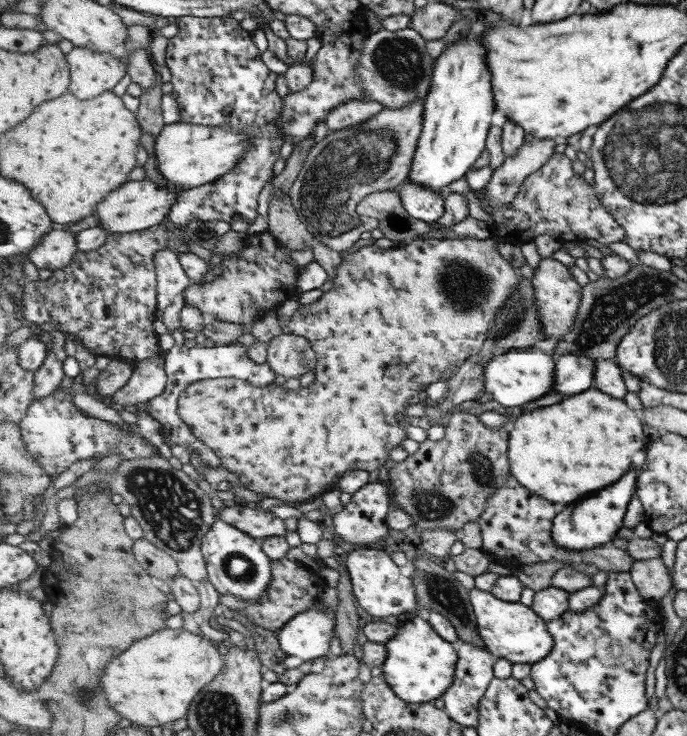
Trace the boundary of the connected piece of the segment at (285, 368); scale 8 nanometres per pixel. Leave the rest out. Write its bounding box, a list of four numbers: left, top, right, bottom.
[268,333,318,379]

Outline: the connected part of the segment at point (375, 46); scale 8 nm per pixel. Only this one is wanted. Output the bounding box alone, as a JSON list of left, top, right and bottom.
[357,27,436,108]

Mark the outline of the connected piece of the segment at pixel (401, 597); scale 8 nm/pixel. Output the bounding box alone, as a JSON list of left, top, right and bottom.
[345,547,418,619]

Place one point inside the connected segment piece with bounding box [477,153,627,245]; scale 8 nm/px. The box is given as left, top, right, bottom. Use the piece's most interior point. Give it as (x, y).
(555, 201)

